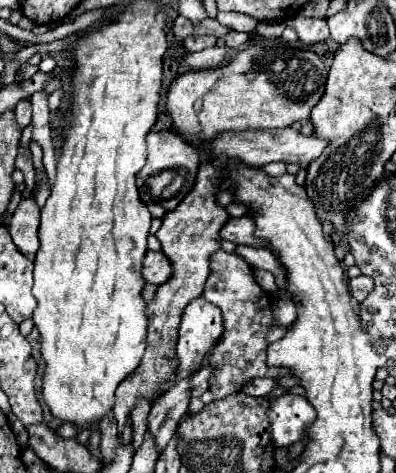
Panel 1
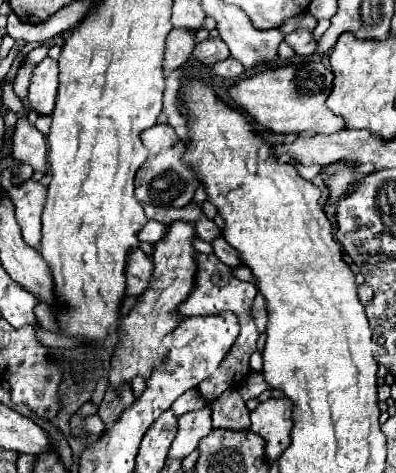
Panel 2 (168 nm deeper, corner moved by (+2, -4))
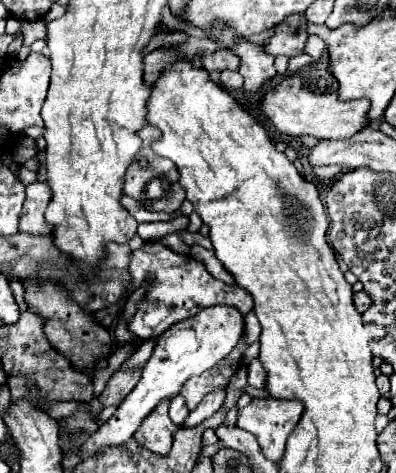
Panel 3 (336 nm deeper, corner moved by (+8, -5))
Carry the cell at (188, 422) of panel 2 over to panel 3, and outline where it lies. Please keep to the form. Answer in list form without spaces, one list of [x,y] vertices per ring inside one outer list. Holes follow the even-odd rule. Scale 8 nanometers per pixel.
[[[218,388],[216,392],[210,392],[190,414],[188,418],[184,420],[182,428],[194,428],[198,424],[202,424],[206,418],[210,418],[224,402],[224,396],[226,396],[226,390],[224,388]]]

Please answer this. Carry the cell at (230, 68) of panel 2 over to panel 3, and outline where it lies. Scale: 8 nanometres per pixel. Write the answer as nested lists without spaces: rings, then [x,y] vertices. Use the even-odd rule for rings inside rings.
[[[224,70],[220,72],[220,84],[230,90],[238,90],[242,88],[242,76],[236,70]]]

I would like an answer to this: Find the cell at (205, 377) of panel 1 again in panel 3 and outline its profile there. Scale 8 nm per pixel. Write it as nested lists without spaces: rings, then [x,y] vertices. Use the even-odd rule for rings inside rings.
[[[180,394],[170,400],[170,418],[172,418],[172,422],[176,422],[180,426],[184,422],[184,418],[188,416],[188,412],[190,410],[186,406],[186,400]]]

